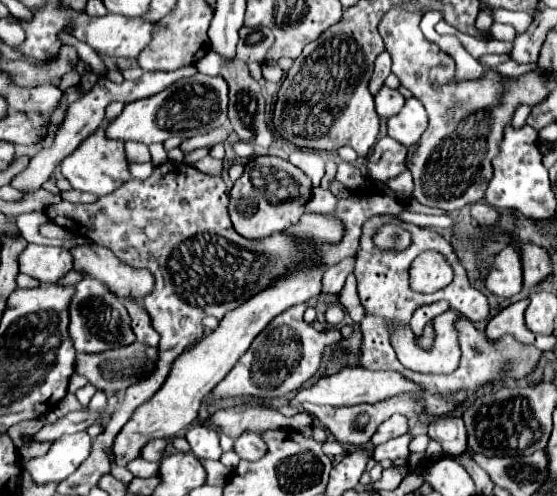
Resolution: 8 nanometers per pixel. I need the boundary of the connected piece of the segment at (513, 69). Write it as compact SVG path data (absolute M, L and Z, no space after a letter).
M513 60L500 64L497 70L506 75L506 77L518 77L518 75L524 75L536 68L536 64L519 65Z

